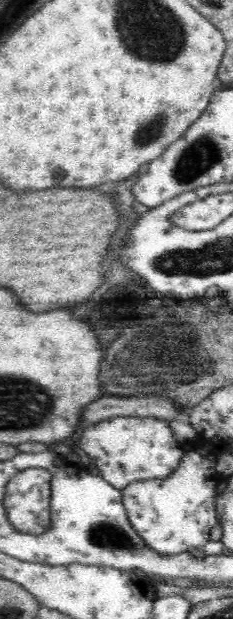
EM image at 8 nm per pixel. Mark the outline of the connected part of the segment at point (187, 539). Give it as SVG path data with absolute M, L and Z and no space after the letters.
M205 442L187 444L185 450L179 468L170 477L136 481L122 489L122 503L132 528L149 548L165 556L196 553L200 547L208 547L212 543L210 531L217 523L217 452Z

